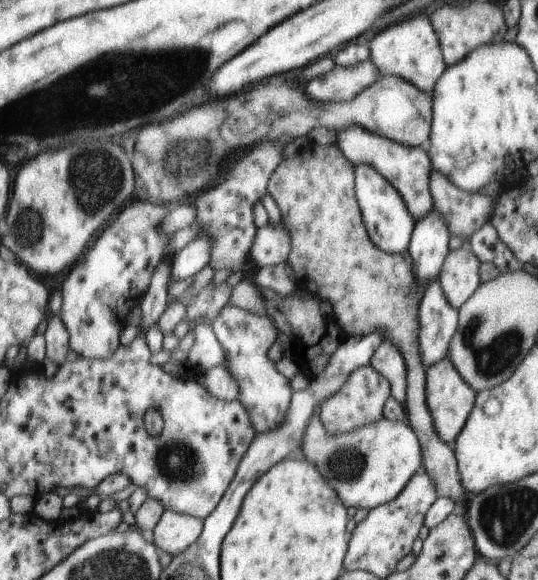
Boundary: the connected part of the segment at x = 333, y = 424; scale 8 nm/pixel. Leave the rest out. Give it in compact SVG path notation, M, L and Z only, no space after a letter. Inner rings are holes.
M367 365L356 368L348 376L348 380L342 384L340 390L322 402L320 406L321 422L328 434L352 432L360 426L383 419L384 406L390 397L392 397L390 382L380 372L376 372L374 366Z

